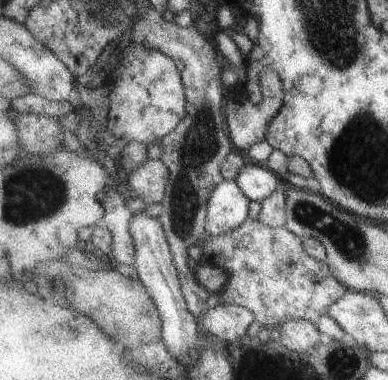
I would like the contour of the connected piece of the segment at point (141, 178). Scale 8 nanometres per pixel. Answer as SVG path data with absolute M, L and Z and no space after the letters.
M162 159L149 160L129 174L127 183L137 193L137 203L162 203L170 183L170 171Z

